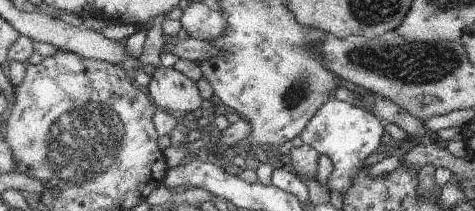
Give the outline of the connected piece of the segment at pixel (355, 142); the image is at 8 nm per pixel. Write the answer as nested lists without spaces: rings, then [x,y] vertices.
[[[328,98],[328,102],[324,102],[324,106],[320,106],[320,110],[316,112],[316,116],[312,116],[312,120],[308,122],[308,126],[304,126],[304,130],[300,132],[300,140],[302,144],[312,146],[318,154],[324,154],[332,160],[334,164],[334,172],[328,178],[328,186],[326,190],[336,190],[340,194],[344,194],[350,184],[352,184],[352,176],[360,172],[362,168],[362,160],[380,146],[380,136],[384,122],[378,120],[374,114],[350,106],[346,102]]]

